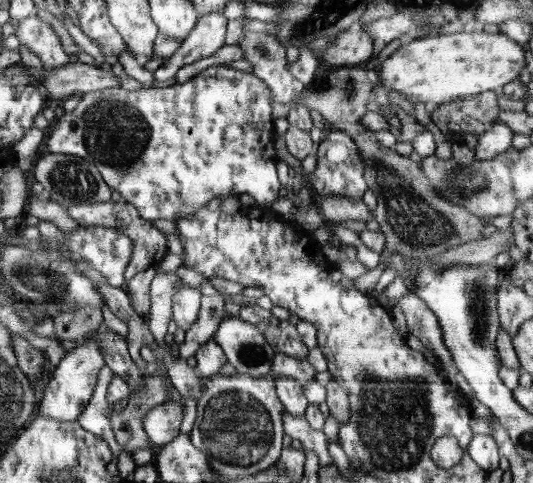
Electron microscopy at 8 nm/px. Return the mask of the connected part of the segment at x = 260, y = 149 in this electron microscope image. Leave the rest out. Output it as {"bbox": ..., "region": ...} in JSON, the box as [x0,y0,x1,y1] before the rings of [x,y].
{"bbox":[39,65,281,221],"region":[[[227,65],[209,66],[199,70],[185,84],[174,84],[163,88],[142,87],[139,90],[123,89],[122,87],[108,88],[100,91],[85,93],[81,96],[77,108],[73,112],[59,112],[56,121],[46,132],[45,141],[39,155],[53,153],[58,155],[70,154],[74,157],[81,157],[96,163],[99,174],[108,183],[109,188],[116,190],[122,196],[122,201],[131,203],[138,209],[139,214],[148,221],[155,221],[159,218],[165,220],[177,220],[193,211],[207,205],[209,200],[221,197],[222,200],[229,198],[231,194],[249,194],[257,203],[270,205],[278,198],[281,182],[277,180],[277,168],[275,168],[275,136],[273,136],[273,108],[271,108],[271,90],[265,86],[265,81],[253,73],[229,68]]]}

